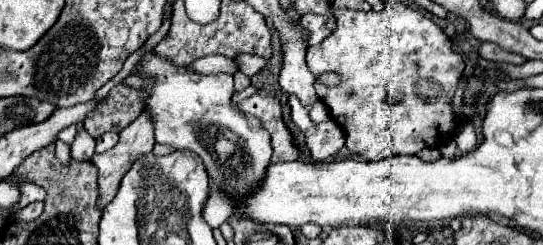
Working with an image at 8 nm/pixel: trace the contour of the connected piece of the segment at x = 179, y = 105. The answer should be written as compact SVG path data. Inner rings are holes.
M154 48L146 50L136 66L140 66L136 68L136 74L156 78L154 82L146 82L146 88L142 88L148 94L144 108L154 122L156 144L170 144L176 150L190 150L198 154L212 182L232 196L242 196L248 194L250 188L256 188L254 184L264 178L266 166L270 164L270 136L254 116L240 112L240 108L232 102L235 92L233 76L196 74L186 66L176 66L168 58L158 56ZM218 136L228 136L228 140L236 144L236 150L226 158L220 158L214 152Z

